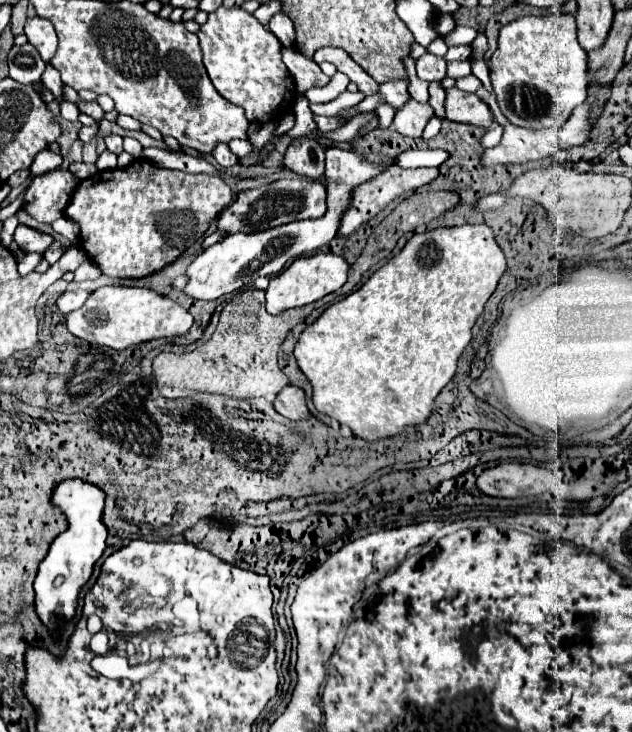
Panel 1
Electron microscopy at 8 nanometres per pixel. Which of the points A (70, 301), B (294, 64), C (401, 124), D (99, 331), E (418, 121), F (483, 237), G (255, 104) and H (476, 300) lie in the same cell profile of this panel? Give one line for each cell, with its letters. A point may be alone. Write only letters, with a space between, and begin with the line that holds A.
A
B
C E
D
F H
G

